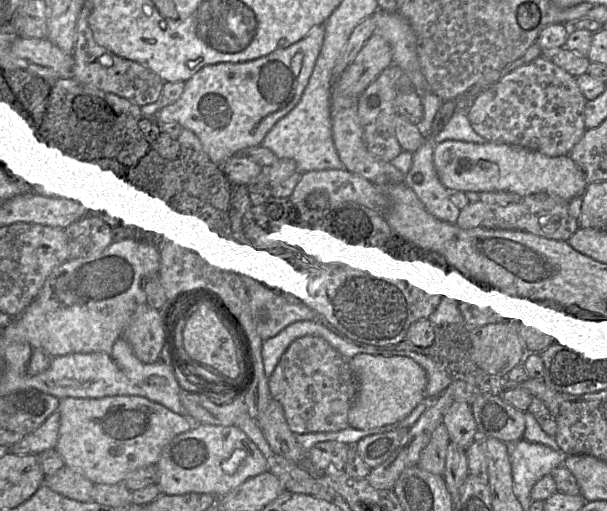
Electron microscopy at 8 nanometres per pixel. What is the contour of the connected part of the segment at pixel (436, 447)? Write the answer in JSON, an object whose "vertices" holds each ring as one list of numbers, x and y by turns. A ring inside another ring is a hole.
{"vertices":[[441,422,433,431,427,446,422,450,417,465,425,471,443,476,449,442,448,430]]}

